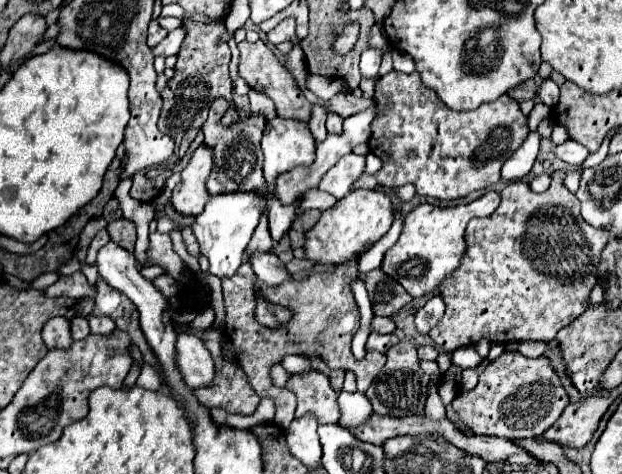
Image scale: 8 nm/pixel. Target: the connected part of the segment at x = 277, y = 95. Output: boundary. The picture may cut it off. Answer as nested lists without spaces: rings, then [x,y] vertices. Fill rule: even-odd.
[[[240,42],[238,44],[240,48],[240,76],[248,82],[250,88],[266,94],[268,98],[274,100],[276,104],[276,112],[278,116],[282,118],[294,118],[294,120],[304,120],[308,122],[310,120],[310,110],[312,110],[312,104],[304,98],[304,94],[300,92],[300,88],[296,86],[292,74],[280,66],[278,58],[272,54],[272,50],[262,42]]]

